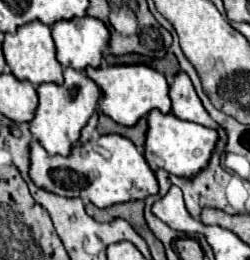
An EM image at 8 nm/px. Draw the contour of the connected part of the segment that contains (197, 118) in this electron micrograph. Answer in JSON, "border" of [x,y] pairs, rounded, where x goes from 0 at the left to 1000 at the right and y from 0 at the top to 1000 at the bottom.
{"border":[[[716,277],[692,300],[692,315],[676,323],[676,377],[684,377],[684,400],[692,400],[684,431],[708,454],[764,462],[764,469],[788,469],[788,477],[828,485],[828,492],[876,492],[868,469],[844,462],[844,446],[828,438],[828,423],[796,392],[796,369],[780,362],[772,323],[764,323],[764,308],[740,277]]]}

